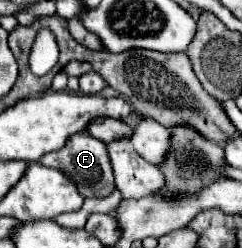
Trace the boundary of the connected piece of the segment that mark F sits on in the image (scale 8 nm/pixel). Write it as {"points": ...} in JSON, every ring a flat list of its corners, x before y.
{"points":[[87,131,71,137,71,141,67,141,67,145,63,149,59,149,59,153,47,153,47,157,41,157,41,163,45,167,59,169,67,177,71,177,71,181,75,181,75,185,83,197,107,197,115,189,115,179,113,179,111,161,107,155,107,145,103,141,97,141]]}

